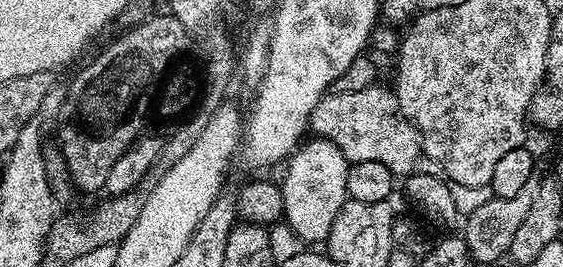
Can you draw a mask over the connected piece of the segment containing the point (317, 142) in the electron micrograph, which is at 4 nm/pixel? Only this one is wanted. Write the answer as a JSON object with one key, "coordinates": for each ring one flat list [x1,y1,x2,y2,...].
{"coordinates":[[314,136,311,139,311,142,303,141,285,163,286,182,281,183,282,212,284,222,303,243,322,244,329,236,340,208,348,200,346,185,351,163,346,161,344,152,327,138]]}

